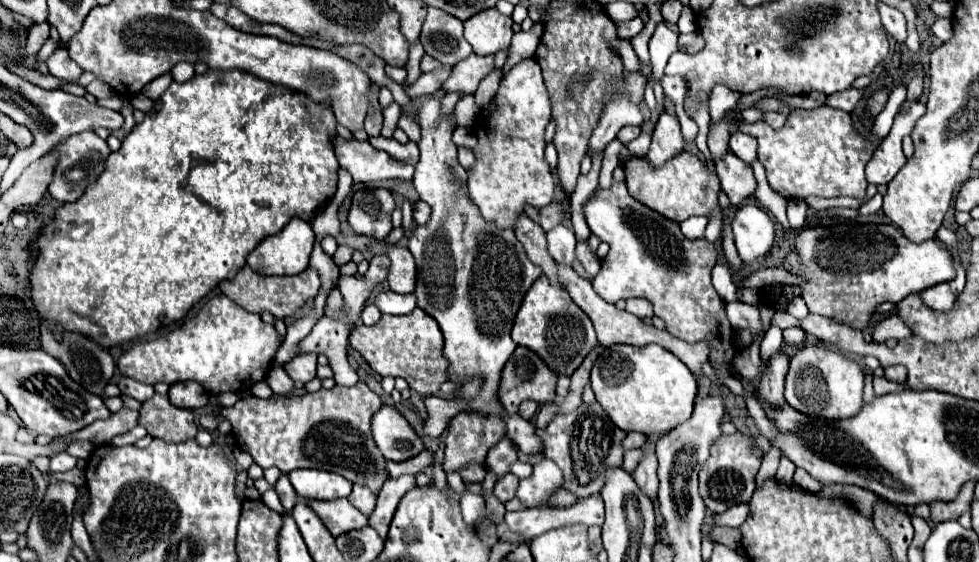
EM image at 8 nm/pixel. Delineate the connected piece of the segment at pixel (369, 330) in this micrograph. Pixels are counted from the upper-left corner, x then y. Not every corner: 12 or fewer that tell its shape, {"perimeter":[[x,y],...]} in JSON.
{"perimeter":[[422,309],[356,325],[349,343],[378,375],[438,395],[448,361]]}

